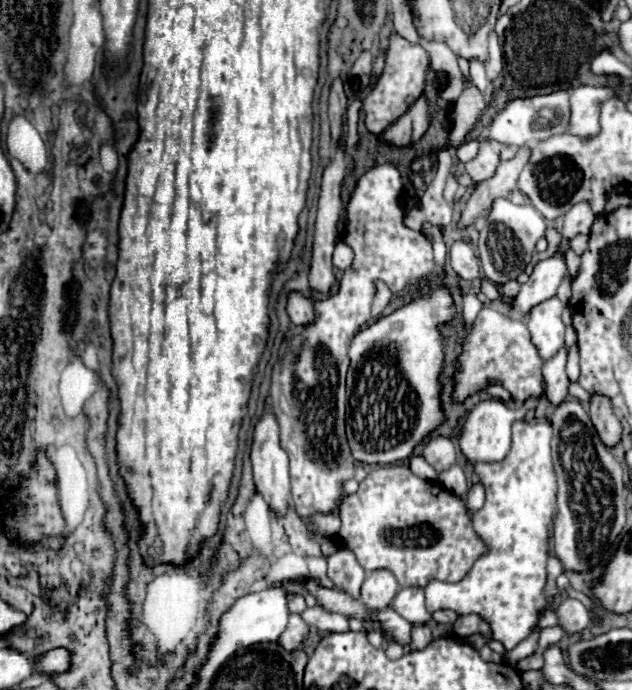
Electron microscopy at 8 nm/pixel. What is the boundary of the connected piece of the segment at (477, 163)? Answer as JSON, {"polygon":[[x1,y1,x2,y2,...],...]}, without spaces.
{"polygon":[[482,135,478,139,480,139,478,155,466,163,466,173,474,179,474,183,480,183,492,177,492,173,496,173,500,165,500,147,490,145]]}

